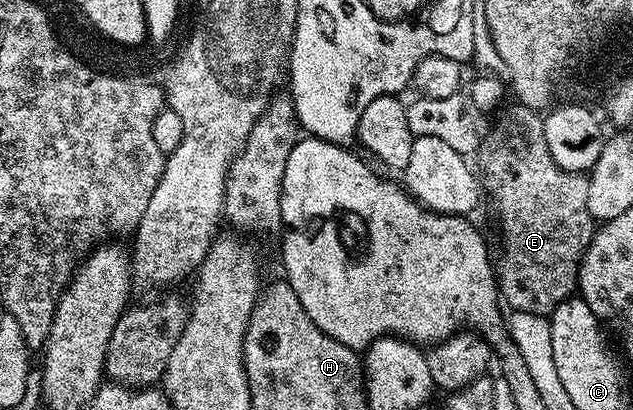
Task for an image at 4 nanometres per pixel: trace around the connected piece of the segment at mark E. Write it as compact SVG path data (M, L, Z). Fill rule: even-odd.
M512 103L503 114L495 121L495 126L491 130L482 134L477 150L479 157L478 168L481 170L481 181L485 186L485 193L491 196L491 205L495 208L495 213L499 216L499 233L503 236L503 258L497 261L497 284L502 300L506 308L517 312L531 312L535 314L550 315L561 302L567 300L576 292L579 283L579 264L583 262L585 251L589 243L595 237L597 222L589 215L589 183L587 173L570 173L557 163L553 163L553 155L549 155L549 143L545 143L545 127L543 126L544 114L537 109L531 109L528 105Z

